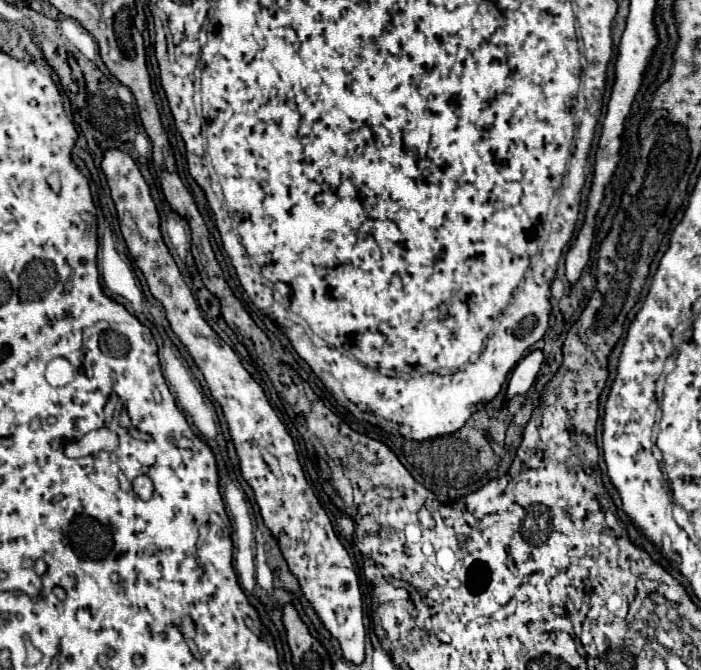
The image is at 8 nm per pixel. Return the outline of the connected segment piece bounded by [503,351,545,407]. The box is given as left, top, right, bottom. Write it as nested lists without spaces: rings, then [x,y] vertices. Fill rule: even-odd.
[[[531,351],[527,357],[523,357],[517,367],[513,369],[513,375],[509,379],[509,387],[507,387],[507,399],[503,403],[503,407],[507,407],[507,403],[515,397],[515,395],[525,395],[529,391],[529,387],[535,383],[535,377],[543,365],[545,357],[543,351]]]

